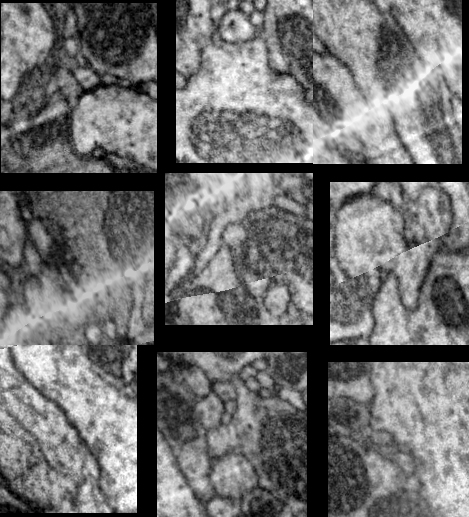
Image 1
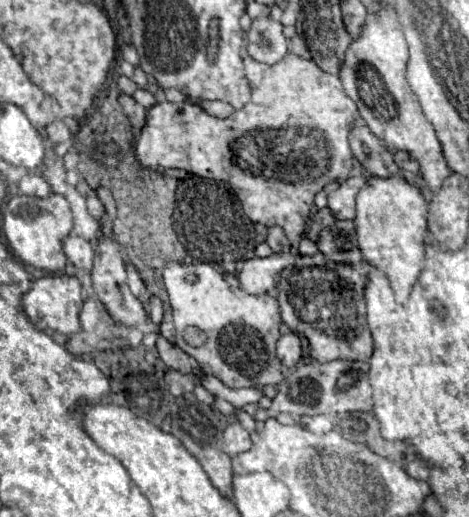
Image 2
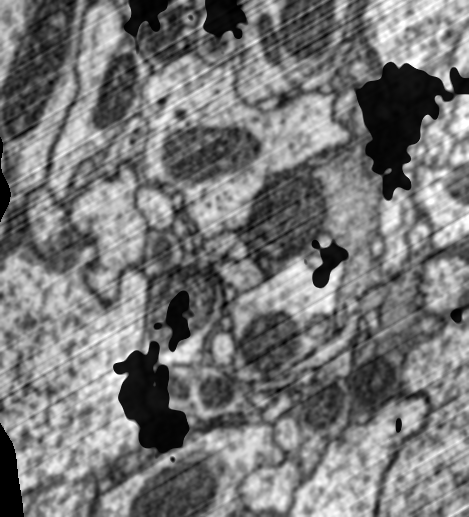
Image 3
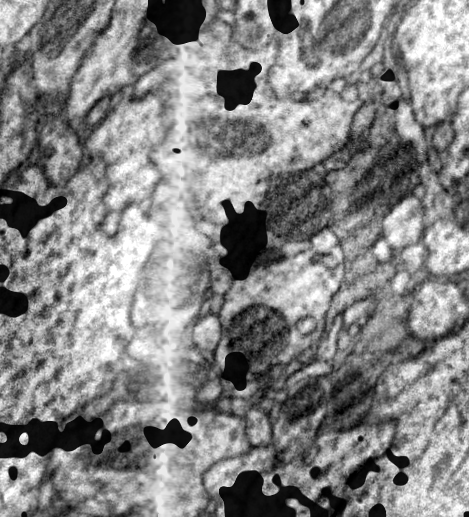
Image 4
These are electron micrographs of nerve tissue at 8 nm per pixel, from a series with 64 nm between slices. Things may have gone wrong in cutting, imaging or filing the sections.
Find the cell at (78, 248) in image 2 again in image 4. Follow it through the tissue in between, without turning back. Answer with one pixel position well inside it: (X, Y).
(414, 259)

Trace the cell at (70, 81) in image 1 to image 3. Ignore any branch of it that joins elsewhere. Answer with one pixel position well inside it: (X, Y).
(343, 109)

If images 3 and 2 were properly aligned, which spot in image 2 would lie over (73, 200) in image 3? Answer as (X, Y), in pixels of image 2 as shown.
(424, 186)

